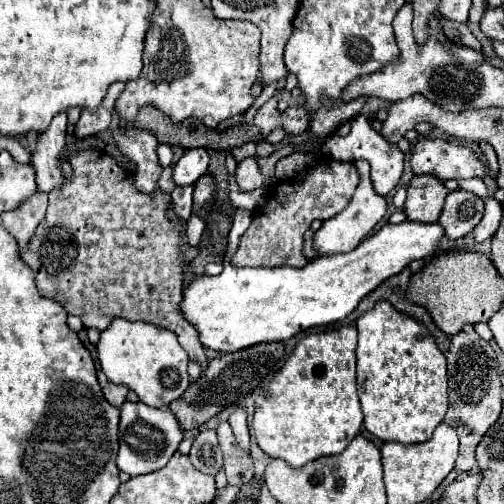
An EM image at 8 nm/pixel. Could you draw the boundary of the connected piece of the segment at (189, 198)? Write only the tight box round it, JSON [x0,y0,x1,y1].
[172,184,194,220]

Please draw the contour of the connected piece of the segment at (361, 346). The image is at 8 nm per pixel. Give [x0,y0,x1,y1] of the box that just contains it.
[358,302,448,444]

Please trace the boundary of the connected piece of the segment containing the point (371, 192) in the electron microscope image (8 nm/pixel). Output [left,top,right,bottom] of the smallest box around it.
[314,160,386,256]

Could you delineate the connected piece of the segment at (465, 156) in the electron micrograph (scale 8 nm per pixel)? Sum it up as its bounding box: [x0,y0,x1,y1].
[412,138,486,180]

